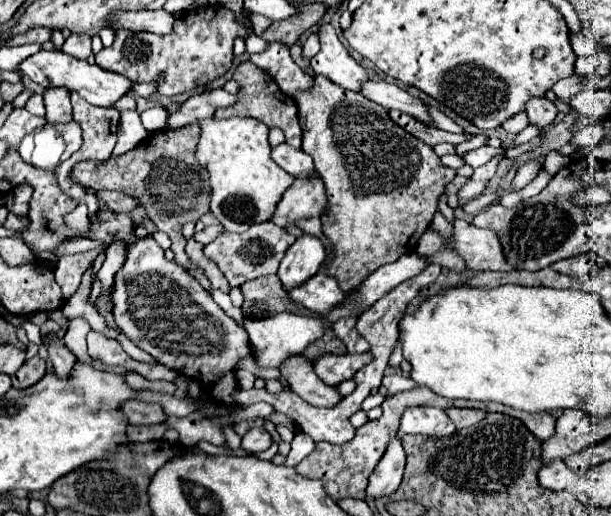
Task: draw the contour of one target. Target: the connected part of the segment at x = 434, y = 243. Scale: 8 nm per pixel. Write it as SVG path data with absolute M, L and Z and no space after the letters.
M427 229L421 239L419 239L419 245L417 245L417 253L419 255L431 255L435 253L437 249L441 249L443 245L443 239L433 231L433 229Z

